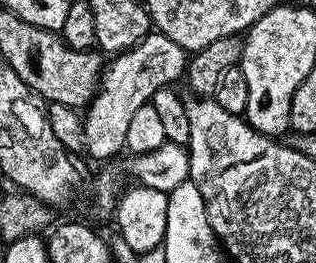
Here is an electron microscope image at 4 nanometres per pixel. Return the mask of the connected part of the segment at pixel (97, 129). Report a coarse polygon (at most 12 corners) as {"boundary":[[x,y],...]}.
{"boundary":[[157,29],[113,56],[84,111],[85,154],[123,154],[136,109],[187,74]]}

